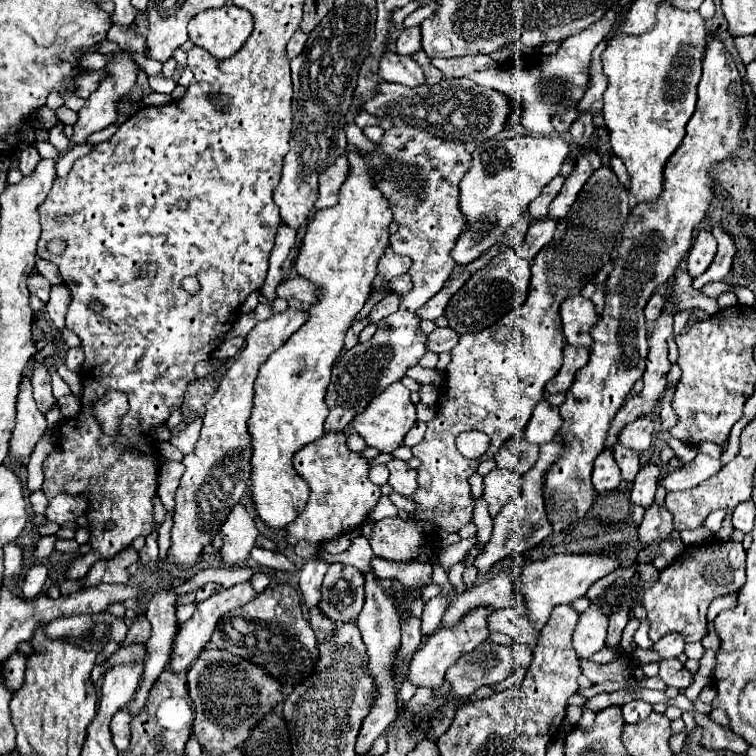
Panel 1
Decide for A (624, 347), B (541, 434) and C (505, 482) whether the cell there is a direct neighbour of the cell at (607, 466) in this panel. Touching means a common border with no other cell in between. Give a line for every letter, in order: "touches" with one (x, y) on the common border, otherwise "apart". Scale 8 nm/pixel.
A: touches (592, 470)
B: apart
C: apart

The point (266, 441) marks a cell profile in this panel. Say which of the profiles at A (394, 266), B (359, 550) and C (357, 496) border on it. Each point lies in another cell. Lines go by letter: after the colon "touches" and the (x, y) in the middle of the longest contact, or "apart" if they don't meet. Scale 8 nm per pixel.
A: touches (376, 267)
B: apart
C: touches (302, 478)

